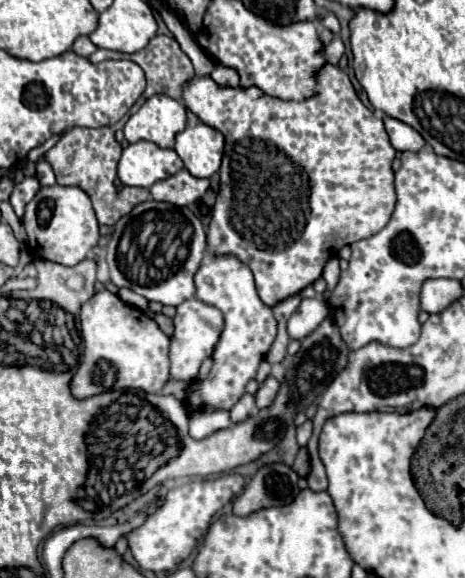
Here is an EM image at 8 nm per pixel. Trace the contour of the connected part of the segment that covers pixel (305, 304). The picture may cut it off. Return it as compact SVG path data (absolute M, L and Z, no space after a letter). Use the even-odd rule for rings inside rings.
M319 297L315 299L303 299L299 309L291 315L291 319L287 321L287 331L291 339L303 339L307 337L311 331L315 331L319 327L319 323L329 315L327 303Z

